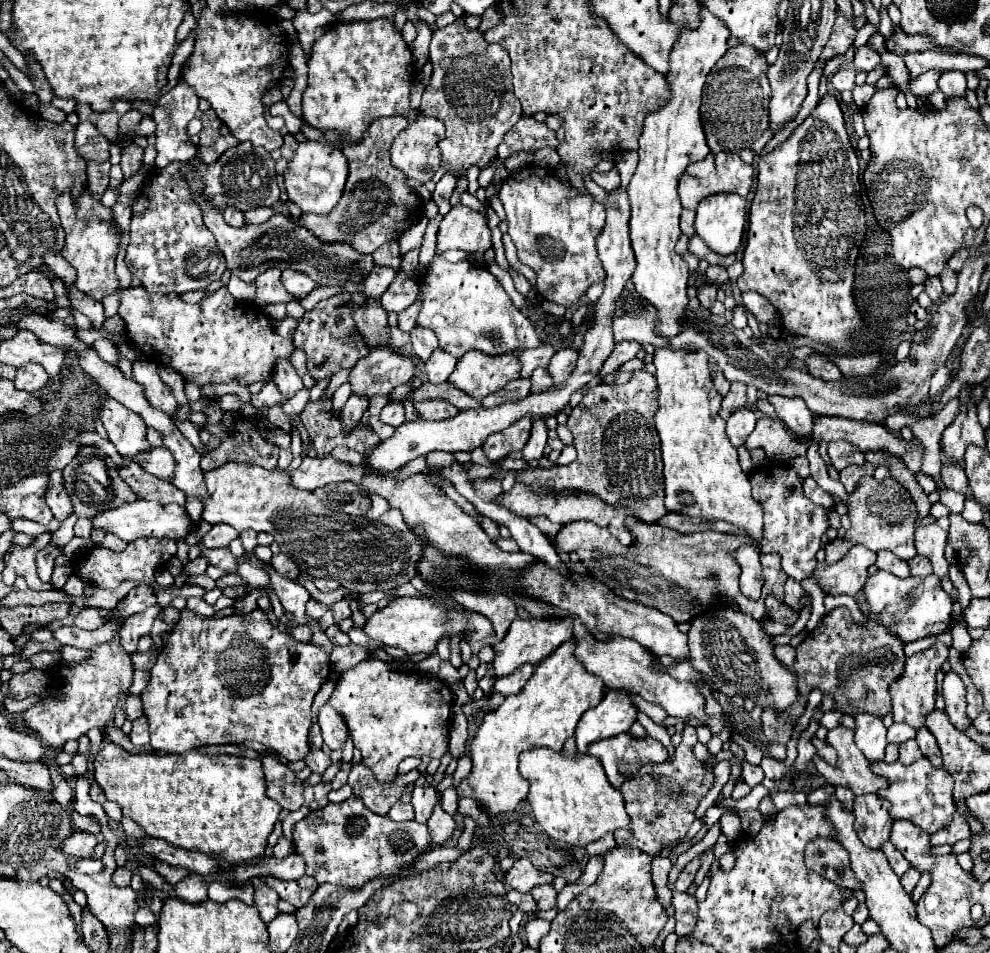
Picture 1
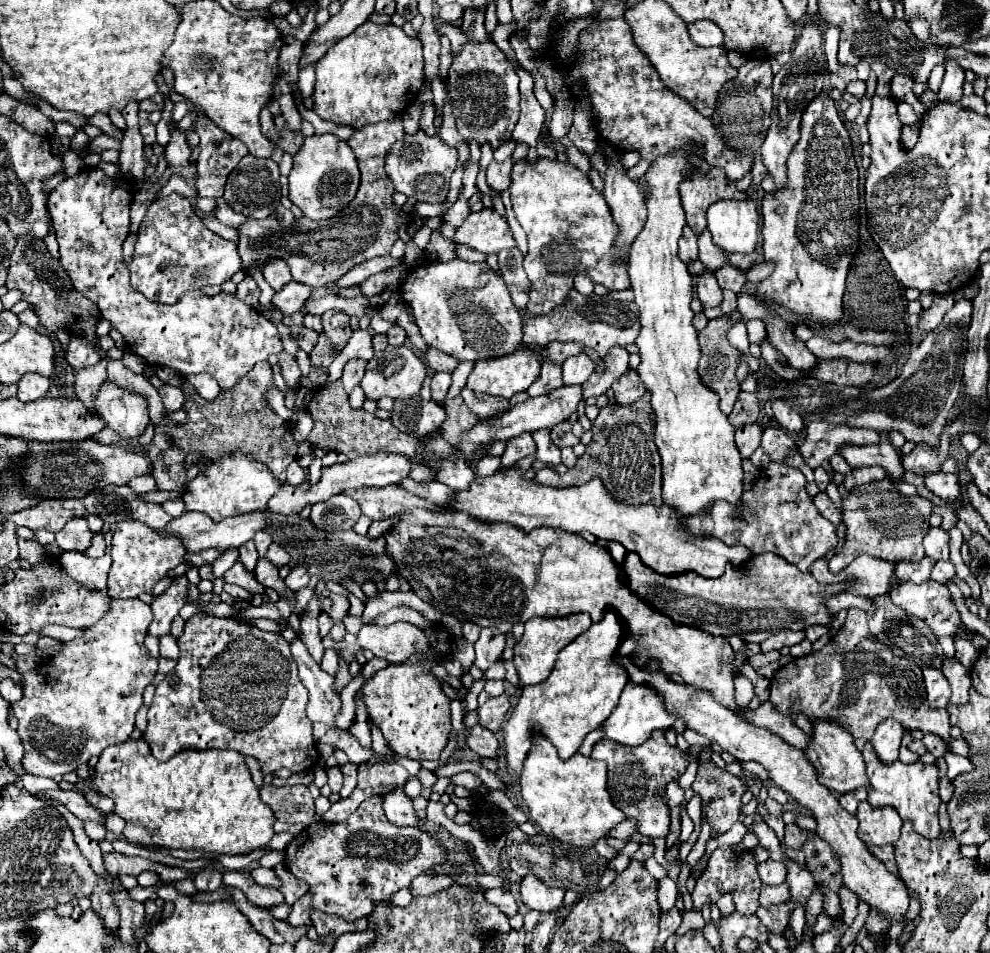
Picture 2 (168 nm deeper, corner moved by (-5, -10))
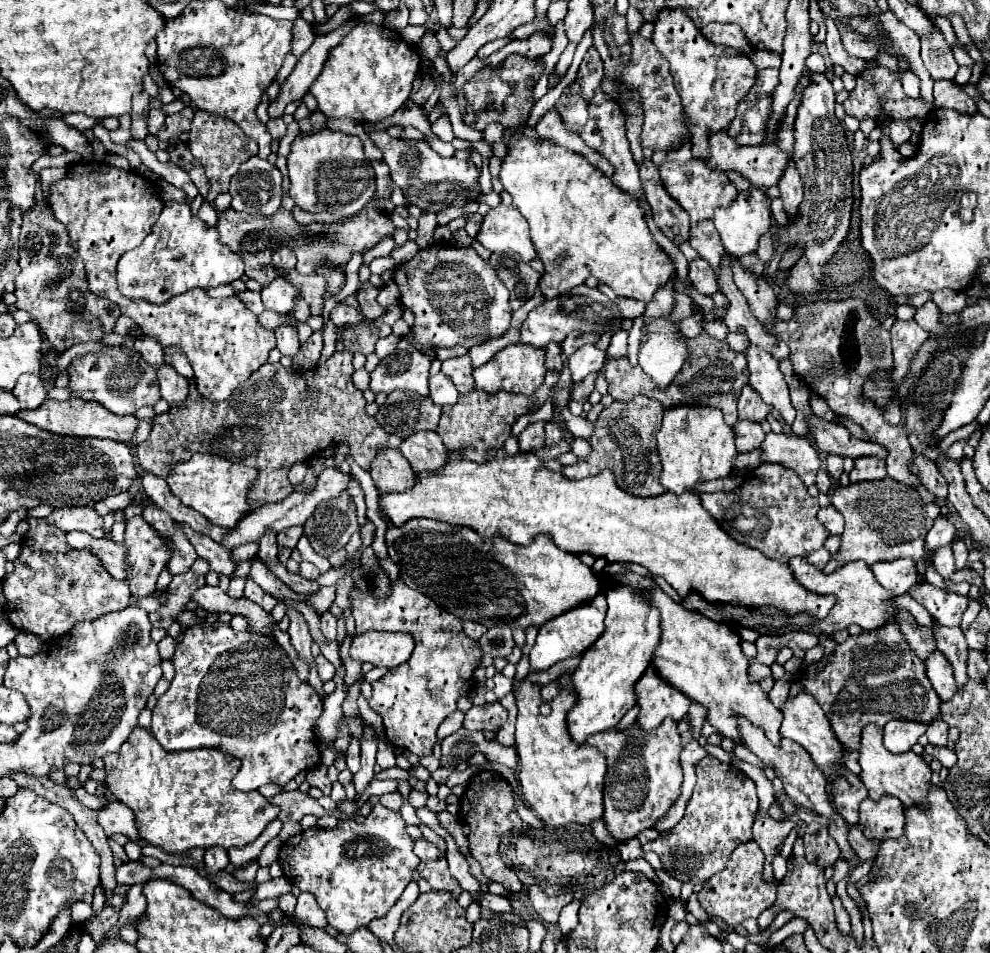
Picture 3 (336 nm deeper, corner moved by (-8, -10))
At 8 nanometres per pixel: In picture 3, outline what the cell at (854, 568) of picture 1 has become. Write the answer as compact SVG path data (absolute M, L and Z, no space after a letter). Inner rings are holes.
M900 558L894 562L876 562L870 568L872 568L876 580L880 582L880 586L894 592L896 596L906 594L908 588L918 582L916 562L910 558Z

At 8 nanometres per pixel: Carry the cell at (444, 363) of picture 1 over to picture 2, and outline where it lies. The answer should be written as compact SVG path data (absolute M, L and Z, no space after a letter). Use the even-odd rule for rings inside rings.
M437 372L431 380L431 400L441 404L449 392L449 386L451 386L451 374Z

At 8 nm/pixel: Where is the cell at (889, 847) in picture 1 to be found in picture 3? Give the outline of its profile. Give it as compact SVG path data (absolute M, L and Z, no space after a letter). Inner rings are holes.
M858 824L850 828L848 842L850 842L852 850L856 852L856 856L858 856L862 862L874 862L874 860L876 860L880 842L874 842L874 840L866 838L866 836L862 834L862 830L860 830L860 826L858 826Z

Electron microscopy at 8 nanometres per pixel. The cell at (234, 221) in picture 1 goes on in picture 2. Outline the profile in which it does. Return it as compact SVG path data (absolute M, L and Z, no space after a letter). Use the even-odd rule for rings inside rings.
M223 196L215 200L215 218L217 218L221 224L233 226L233 228L237 228L239 224L243 224L243 220L245 220L245 216L243 216L243 214L237 214L237 212L227 204L227 200L225 200Z

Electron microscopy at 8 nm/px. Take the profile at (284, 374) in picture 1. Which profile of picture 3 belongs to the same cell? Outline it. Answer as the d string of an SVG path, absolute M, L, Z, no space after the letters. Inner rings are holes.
M280 326L276 328L276 340L278 340L278 350L288 356L288 358L294 358L300 350L300 342L298 342L298 334L296 334L296 328L292 326Z

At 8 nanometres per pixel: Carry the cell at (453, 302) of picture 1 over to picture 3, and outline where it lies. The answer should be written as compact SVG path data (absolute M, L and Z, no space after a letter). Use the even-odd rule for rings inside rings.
M436 242L396 268L394 282L400 288L400 302L416 316L412 338L426 348L472 348L502 336L510 328L512 308L508 290L498 272L474 248L438 246Z

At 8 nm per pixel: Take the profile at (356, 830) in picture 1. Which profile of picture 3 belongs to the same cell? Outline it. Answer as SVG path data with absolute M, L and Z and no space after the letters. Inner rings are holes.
M376 804L364 822L340 820L336 828L308 828L288 838L280 848L284 876L300 890L312 892L326 920L340 932L368 926L370 920L386 912L402 896L418 866L414 840L406 832L400 812Z

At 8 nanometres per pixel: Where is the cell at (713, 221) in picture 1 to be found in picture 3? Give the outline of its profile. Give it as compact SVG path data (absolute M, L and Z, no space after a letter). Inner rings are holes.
M750 188L746 192L740 192L738 198L730 208L718 208L714 212L714 226L720 234L722 246L728 254L732 256L744 256L752 254L758 246L758 238L770 230L772 220L770 220L770 206L768 206L768 196L762 188Z

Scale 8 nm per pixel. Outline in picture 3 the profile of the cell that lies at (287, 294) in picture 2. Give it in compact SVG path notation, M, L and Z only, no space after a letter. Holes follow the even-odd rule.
M276 278L270 284L266 284L262 288L262 302L268 310L280 312L280 314L290 314L294 312L294 302L300 300L298 290L294 290L294 286L290 286L290 282L286 282L286 278Z

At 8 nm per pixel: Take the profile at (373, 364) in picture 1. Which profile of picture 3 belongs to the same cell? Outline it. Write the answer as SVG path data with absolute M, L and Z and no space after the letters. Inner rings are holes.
M402 338L396 350L382 358L376 370L370 374L370 390L374 394L414 390L420 396L428 396L428 370L430 356L422 354L406 338Z

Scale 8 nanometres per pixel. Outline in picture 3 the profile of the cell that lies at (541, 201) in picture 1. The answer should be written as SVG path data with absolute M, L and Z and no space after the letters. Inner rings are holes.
M512 138L508 144L508 154L502 162L500 182L504 190L514 198L514 206L530 224L532 244L546 270L538 282L544 300L558 298L558 294L584 284L588 276L596 276L618 296L648 302L652 294L676 274L674 264L670 262L670 258L666 258L664 250L652 238L642 208L628 194L614 188L610 178L606 178L580 154L564 150L554 142L542 138Z

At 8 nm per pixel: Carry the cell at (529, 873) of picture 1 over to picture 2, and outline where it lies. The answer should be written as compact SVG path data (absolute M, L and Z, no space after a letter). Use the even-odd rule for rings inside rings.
M525 876L521 880L521 900L527 908L539 912L555 912L563 906L565 888L549 888L535 876Z

